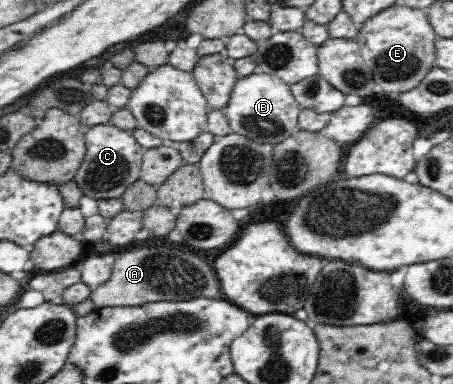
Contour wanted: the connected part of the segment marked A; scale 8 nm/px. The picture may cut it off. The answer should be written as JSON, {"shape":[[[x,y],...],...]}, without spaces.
{"shape":[[[225,245],[211,250],[196,249],[198,256],[177,248],[155,248],[155,246],[123,251],[111,266],[113,272],[109,280],[97,288],[92,288],[89,299],[97,308],[102,309],[114,306],[139,306],[146,302],[169,300],[179,302],[199,296],[221,298],[217,274],[211,270],[211,267],[215,266],[214,261],[228,248],[229,246]]]}

